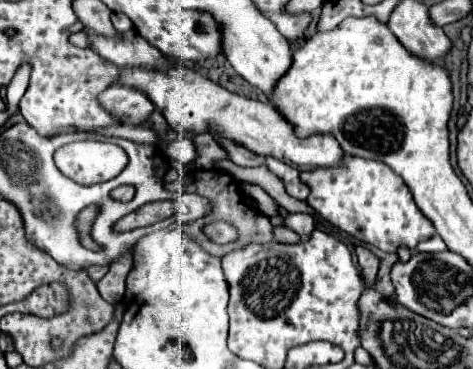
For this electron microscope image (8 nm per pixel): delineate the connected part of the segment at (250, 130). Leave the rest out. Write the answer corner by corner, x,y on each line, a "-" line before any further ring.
175,64
169,72
161,70
119,70
115,80
125,82
125,86
137,86
145,90
151,102
161,110
173,130
181,134
215,134
219,138
233,140
245,148
283,160
297,170
315,170
319,166
337,166
341,162
343,150
329,134
313,134
309,138
297,138
293,126
279,114
271,102
259,102
235,92
225,90
219,84
199,76
195,70
189,70
183,64

